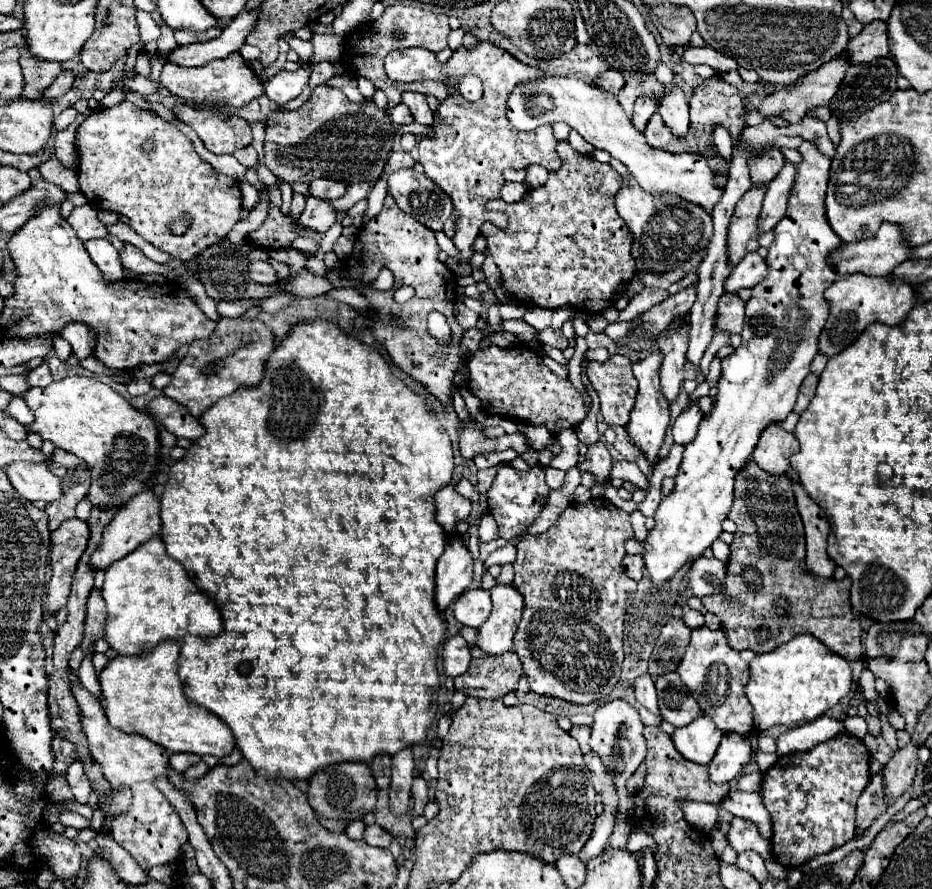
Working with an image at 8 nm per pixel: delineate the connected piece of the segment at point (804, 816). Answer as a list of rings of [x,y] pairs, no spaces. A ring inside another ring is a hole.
[[[839,735],[807,753],[779,757],[763,781],[763,803],[773,821],[773,859],[783,867],[799,867],[815,855],[851,841],[855,803],[867,783],[869,751],[853,735]]]

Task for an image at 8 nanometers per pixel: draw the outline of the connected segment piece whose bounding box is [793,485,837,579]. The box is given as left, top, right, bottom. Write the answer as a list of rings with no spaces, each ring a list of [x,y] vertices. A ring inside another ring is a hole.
[[[795,485],[793,489],[795,489],[795,499],[797,499],[797,509],[799,509],[803,525],[805,525],[805,539],[807,539],[805,565],[807,565],[807,571],[813,577],[833,579],[837,565],[827,555],[829,521],[827,521],[825,513],[819,509],[819,505],[813,503],[813,499],[803,491],[801,485]]]

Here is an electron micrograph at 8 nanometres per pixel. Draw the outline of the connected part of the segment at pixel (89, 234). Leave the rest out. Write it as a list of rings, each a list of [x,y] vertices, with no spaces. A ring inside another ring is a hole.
[[[87,203],[83,207],[75,207],[71,211],[71,215],[67,217],[67,223],[75,229],[75,233],[81,241],[89,241],[95,237],[107,237],[109,235],[107,227],[97,219],[97,211]]]

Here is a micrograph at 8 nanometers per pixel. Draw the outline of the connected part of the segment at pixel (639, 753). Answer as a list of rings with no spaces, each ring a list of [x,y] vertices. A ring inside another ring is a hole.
[[[615,699],[599,705],[593,713],[593,725],[591,725],[591,749],[601,757],[605,769],[613,775],[617,789],[625,791],[625,781],[635,773],[635,769],[645,761],[647,755],[647,741],[643,737],[643,721],[639,717],[639,711],[625,699]]]

